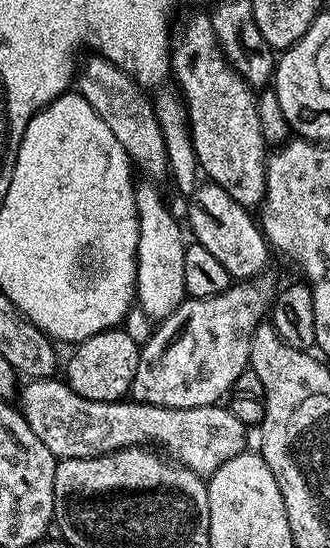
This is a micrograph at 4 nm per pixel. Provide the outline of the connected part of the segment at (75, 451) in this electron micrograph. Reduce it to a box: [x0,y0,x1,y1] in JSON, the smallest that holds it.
[23,380,247,479]

